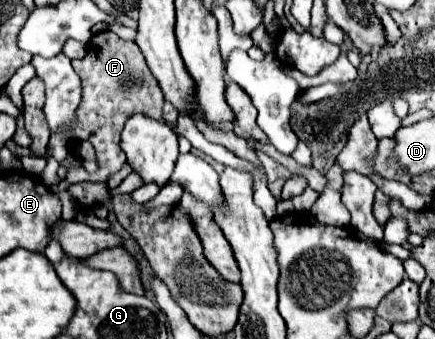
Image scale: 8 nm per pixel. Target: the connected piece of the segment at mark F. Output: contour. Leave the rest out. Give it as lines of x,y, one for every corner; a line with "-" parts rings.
110,30
96,34
88,44
86,58
72,60
72,66
82,78
82,102
76,118
76,138
84,138
94,146
98,156
98,172
104,170
102,176
110,178
126,162
126,154
122,154
118,146
124,122
134,114
144,114
164,122
162,88
152,76
140,48
134,42
118,38

